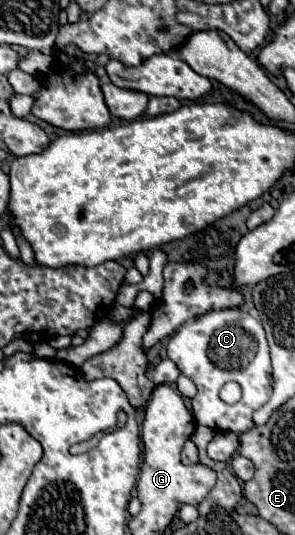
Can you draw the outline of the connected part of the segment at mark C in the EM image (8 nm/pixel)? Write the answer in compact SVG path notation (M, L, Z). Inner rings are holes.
M231 308L221 312L207 312L195 320L185 322L167 342L167 358L177 364L183 376L191 378L197 386L197 396L191 400L191 410L197 424L209 426L211 430L229 430L243 434L251 430L253 412L261 408L271 394L271 362L265 330L259 320L251 318L243 310ZM207 350L209 364L203 364ZM227 382L237 382L243 390L243 398L229 406L221 402L219 390Z

